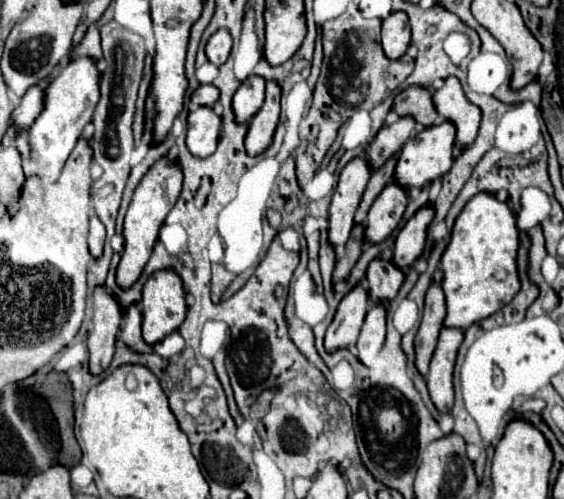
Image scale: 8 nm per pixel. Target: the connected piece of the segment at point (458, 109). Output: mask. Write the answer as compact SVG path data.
M454 76L446 78L444 86L434 92L432 102L434 102L436 112L454 124L456 144L462 150L468 148L476 140L476 134L478 134L480 108L468 102L458 78Z

